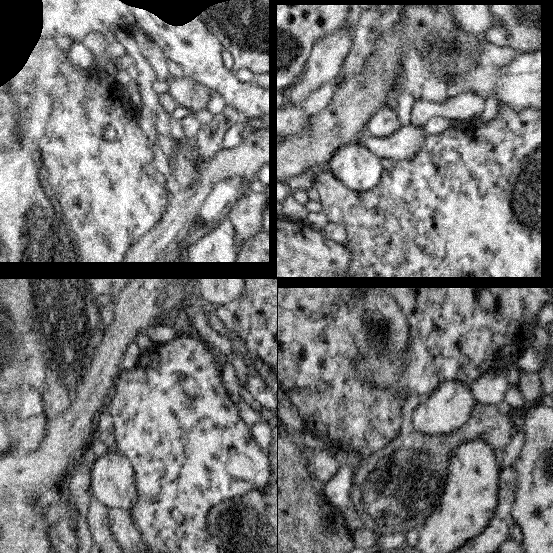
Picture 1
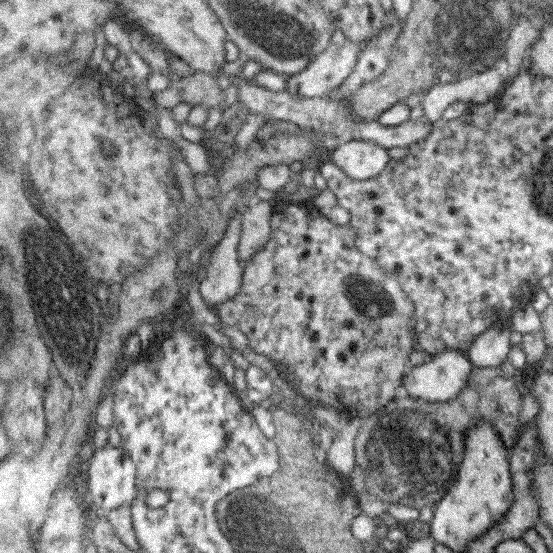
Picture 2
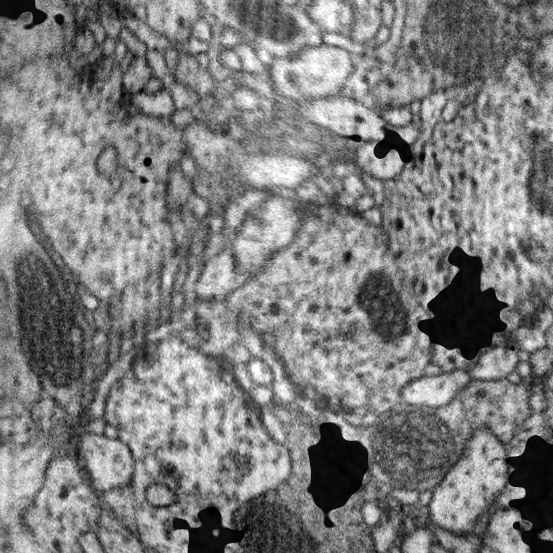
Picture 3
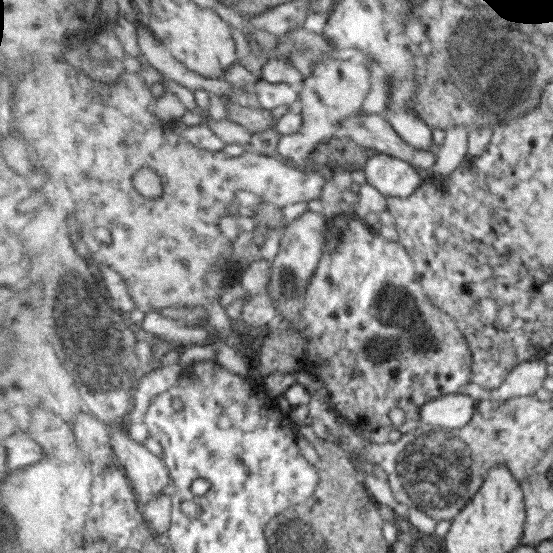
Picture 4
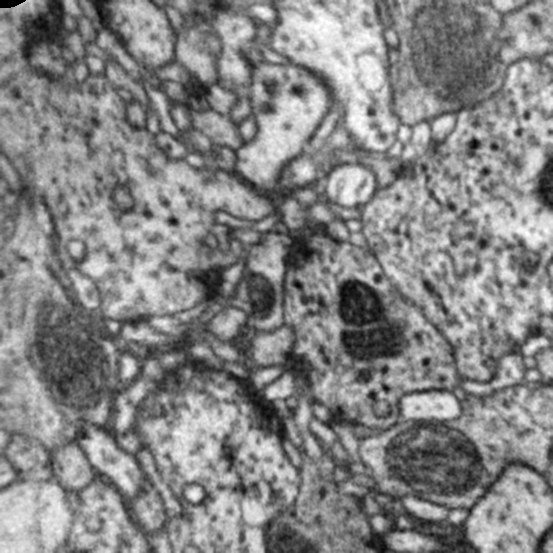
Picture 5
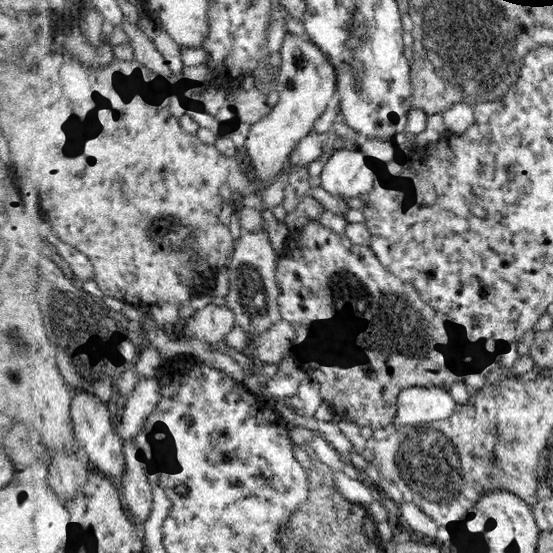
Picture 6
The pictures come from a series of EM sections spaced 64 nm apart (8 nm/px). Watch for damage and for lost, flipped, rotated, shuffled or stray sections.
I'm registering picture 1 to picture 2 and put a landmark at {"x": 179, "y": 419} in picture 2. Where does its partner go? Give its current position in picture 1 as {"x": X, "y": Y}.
{"x": 176, "y": 423}

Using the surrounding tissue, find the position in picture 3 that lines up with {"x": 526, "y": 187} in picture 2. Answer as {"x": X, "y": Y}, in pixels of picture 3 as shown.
{"x": 516, "y": 187}

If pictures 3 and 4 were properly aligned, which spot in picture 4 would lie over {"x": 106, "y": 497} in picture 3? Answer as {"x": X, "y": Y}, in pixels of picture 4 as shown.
{"x": 147, "y": 516}

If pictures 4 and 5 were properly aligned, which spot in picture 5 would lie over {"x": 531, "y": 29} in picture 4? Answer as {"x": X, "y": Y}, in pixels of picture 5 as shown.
{"x": 488, "y": 13}

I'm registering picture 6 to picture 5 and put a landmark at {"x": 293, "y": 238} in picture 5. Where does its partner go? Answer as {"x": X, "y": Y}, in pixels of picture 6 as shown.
{"x": 286, "y": 222}

